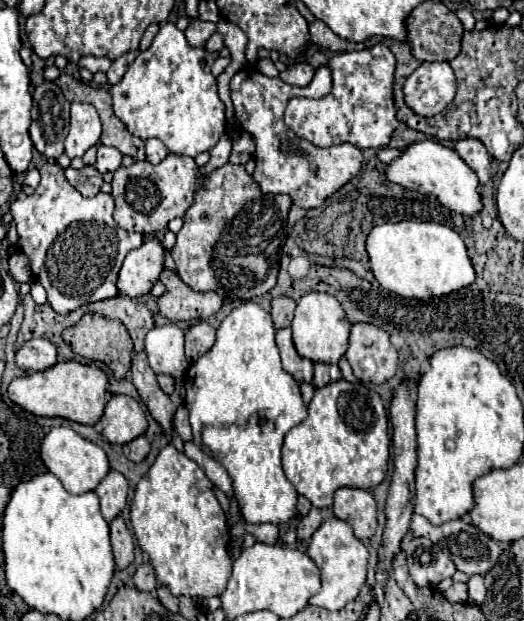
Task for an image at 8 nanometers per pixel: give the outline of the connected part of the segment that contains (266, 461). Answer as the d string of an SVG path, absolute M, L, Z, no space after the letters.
M256 302L236 306L218 326L216 344L186 372L192 441L218 458L234 480L248 524L286 524L296 516L296 488L284 476L280 448L286 432L306 418L300 384L280 364L270 312Z

